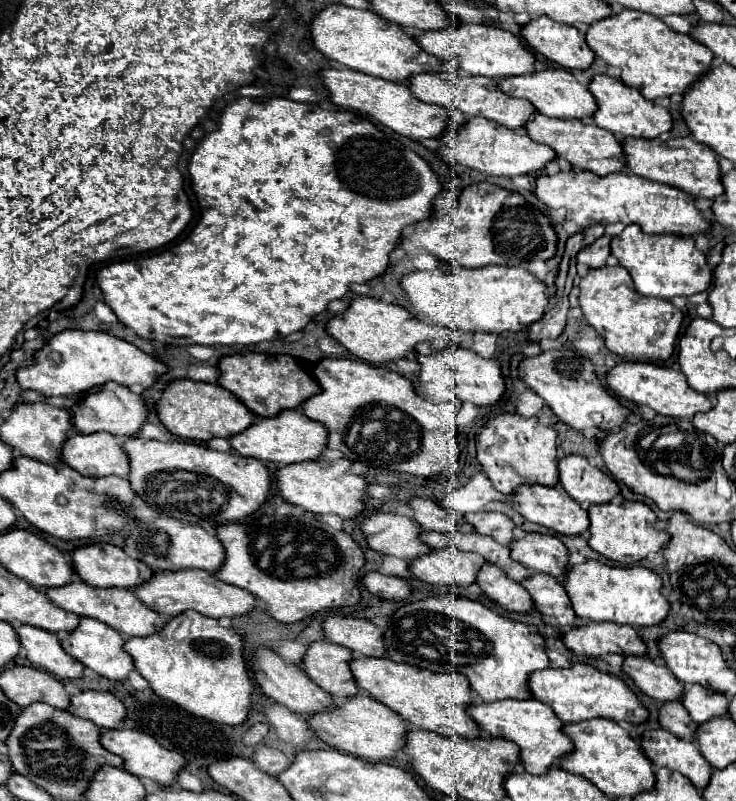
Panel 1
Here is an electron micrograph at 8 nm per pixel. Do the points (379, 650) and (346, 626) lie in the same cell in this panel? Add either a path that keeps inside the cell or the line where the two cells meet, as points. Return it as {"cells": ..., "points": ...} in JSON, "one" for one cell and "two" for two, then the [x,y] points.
{"cells":"one","points":[[364,637]]}

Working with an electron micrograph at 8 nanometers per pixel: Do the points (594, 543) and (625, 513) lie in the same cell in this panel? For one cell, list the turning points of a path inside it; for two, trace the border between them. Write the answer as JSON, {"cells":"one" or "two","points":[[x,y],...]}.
{"cells":"one","points":[[614,530]]}

